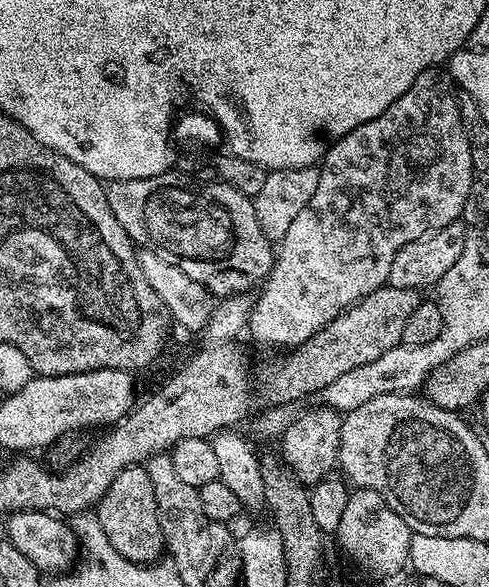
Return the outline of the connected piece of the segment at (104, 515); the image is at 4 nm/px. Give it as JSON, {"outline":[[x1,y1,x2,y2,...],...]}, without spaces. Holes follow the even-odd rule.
{"outline":[[137,465,122,469,94,508,102,533,126,557,135,563,153,564,165,554,164,534,158,521,158,505,154,501,154,485,150,485,147,466],[161,554,161,555,160,555]]}

